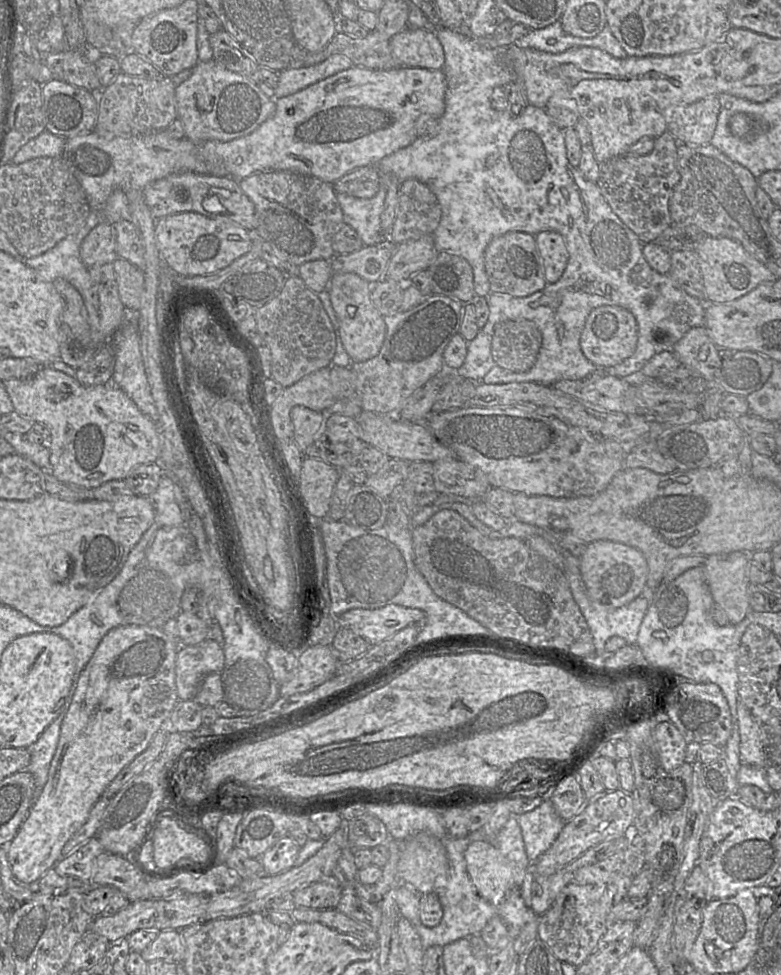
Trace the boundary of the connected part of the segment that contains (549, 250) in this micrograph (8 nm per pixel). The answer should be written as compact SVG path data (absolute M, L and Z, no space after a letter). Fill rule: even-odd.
M542 231L535 235L535 240L543 260L545 279L548 284L555 283L564 273L569 259L565 241L555 231Z

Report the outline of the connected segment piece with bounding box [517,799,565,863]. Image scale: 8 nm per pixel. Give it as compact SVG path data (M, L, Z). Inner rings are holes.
M546 799L534 810L517 817L527 858L537 861L553 844L565 825L555 812L550 799Z

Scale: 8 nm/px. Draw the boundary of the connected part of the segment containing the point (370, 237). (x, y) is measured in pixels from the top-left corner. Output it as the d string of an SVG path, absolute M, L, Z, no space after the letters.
M382 184L376 195L371 198L356 198L345 193L337 194L344 223L358 233L365 246L389 239L381 225L385 197L386 188Z

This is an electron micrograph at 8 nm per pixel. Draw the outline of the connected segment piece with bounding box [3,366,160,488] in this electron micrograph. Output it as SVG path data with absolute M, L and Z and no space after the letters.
M43 366L29 379L8 379L3 383L15 412L48 426L50 439L42 445L50 449L50 471L61 482L97 488L111 480L125 479L139 465L156 462L159 457L160 439L155 422L113 383L85 387L75 377L49 366Z

